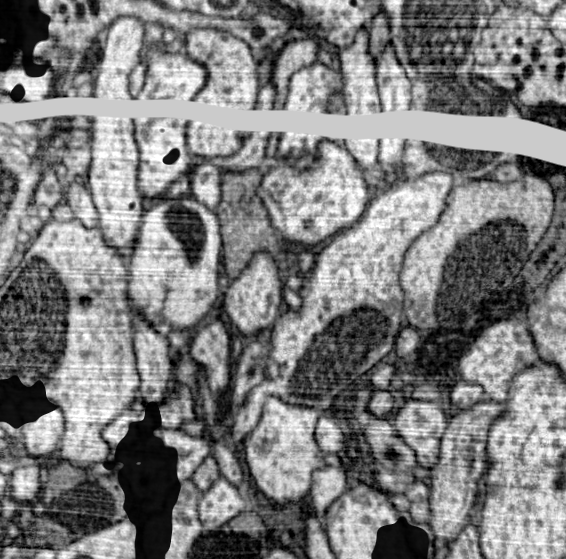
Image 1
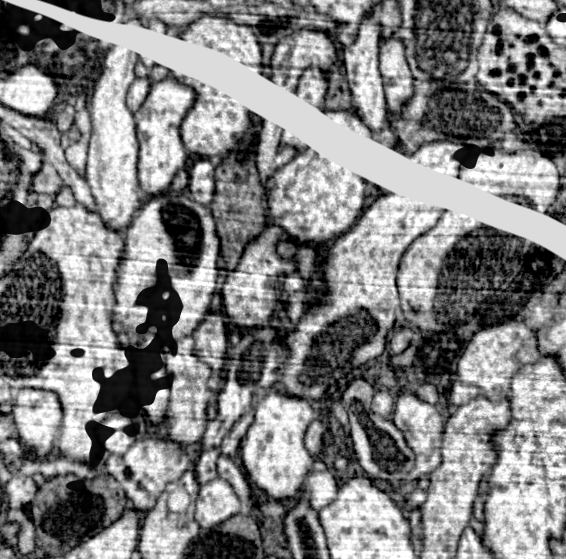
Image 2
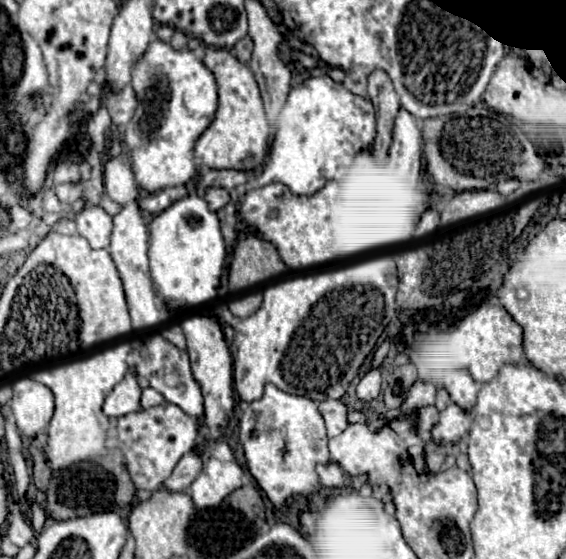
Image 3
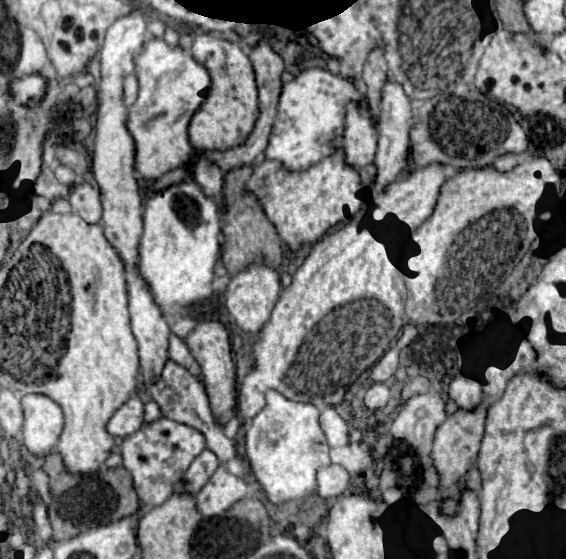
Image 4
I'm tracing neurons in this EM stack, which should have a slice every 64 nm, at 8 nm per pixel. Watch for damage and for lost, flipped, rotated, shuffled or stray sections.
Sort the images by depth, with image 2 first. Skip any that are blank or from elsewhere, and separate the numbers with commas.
2, 1, 4, 3

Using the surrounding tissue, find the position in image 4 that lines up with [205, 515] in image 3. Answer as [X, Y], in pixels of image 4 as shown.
[209, 526]

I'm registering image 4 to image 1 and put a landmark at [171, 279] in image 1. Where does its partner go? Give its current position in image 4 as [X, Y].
[172, 268]

